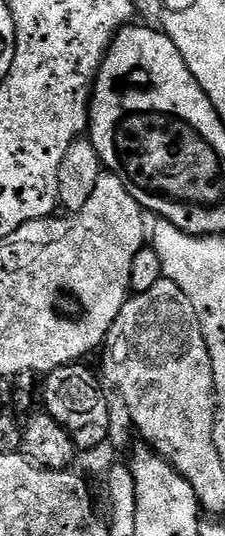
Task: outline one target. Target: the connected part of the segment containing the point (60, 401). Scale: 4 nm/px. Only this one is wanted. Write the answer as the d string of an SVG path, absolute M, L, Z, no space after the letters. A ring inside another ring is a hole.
M75 363L65 365L59 369L53 369L52 372L45 374L44 377L44 401L46 397L45 412L52 415L52 419L56 419L56 423L60 423L60 427L64 427L64 431L68 431L68 435L72 435L74 445L79 451L86 449L94 449L97 445L105 446L107 444L106 436L108 435L108 411L110 403L108 400L107 390L104 388L103 382L90 369L85 369L85 364Z

